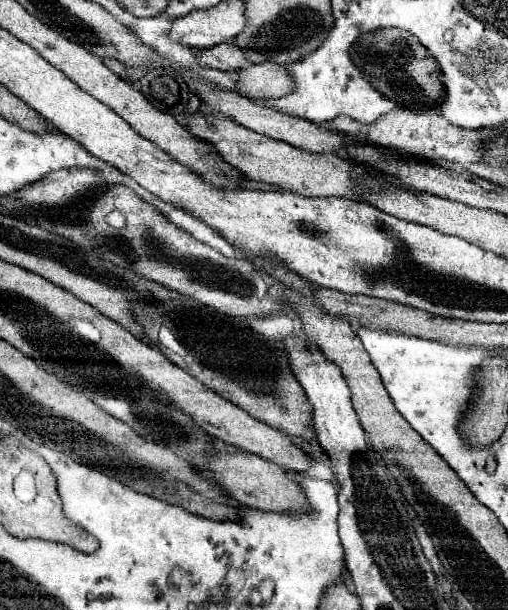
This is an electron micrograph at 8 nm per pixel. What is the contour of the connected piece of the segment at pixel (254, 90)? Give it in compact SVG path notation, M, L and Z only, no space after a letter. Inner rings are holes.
M273 63L249 65L237 71L237 93L249 99L283 97L291 91L291 79L285 67Z

